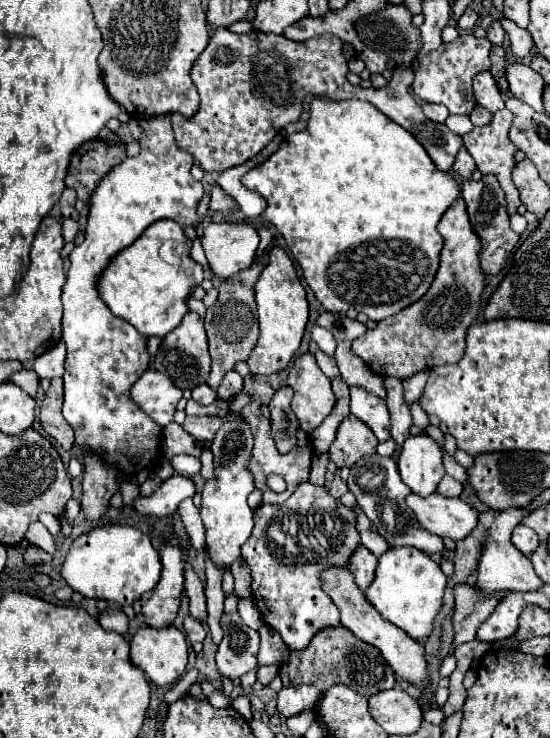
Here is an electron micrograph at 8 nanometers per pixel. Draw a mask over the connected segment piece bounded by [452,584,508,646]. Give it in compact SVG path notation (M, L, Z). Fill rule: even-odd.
M457 584L454 586L454 646L462 642L470 642L476 638L476 630L482 622L488 620L488 616L494 612L498 602L508 592L492 592L486 594L484 590L478 590L472 584Z

